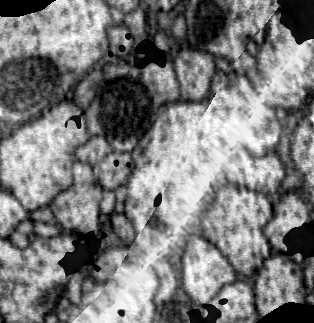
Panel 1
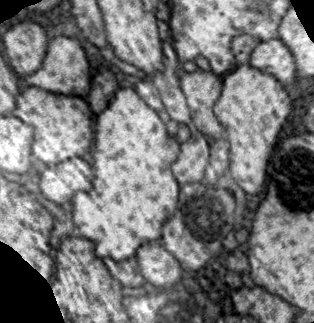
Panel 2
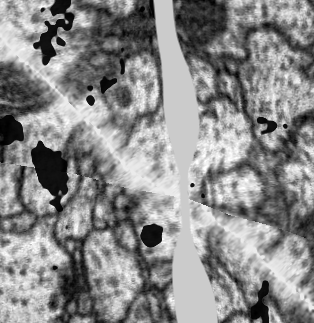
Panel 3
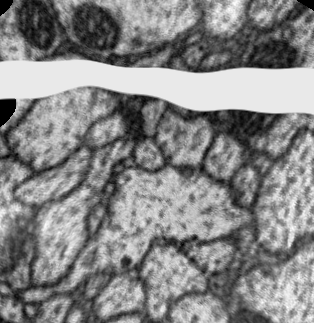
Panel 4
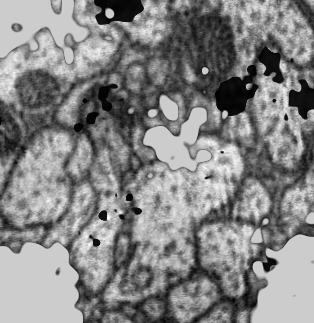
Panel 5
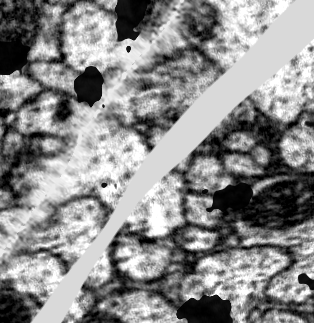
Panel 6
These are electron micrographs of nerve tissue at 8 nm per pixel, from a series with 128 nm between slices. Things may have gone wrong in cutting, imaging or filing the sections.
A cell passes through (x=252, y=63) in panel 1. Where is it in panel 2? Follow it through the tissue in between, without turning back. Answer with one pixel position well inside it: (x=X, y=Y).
(x=127, y=273)

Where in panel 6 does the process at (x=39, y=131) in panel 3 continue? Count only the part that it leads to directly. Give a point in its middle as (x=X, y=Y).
(x=94, y=43)

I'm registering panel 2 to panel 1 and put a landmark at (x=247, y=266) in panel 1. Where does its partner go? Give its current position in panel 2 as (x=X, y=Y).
(x=31, y=96)

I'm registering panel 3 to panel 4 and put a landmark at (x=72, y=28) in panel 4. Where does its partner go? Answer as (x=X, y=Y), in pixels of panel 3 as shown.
(x=5, y=100)

